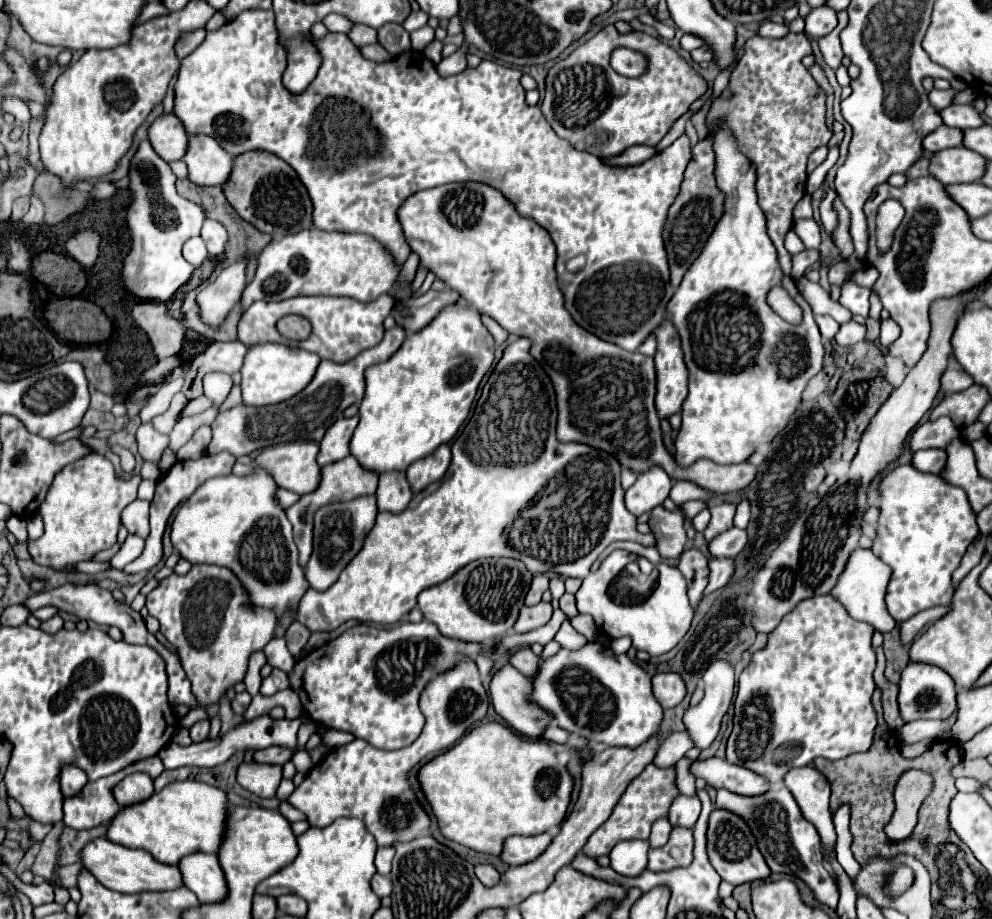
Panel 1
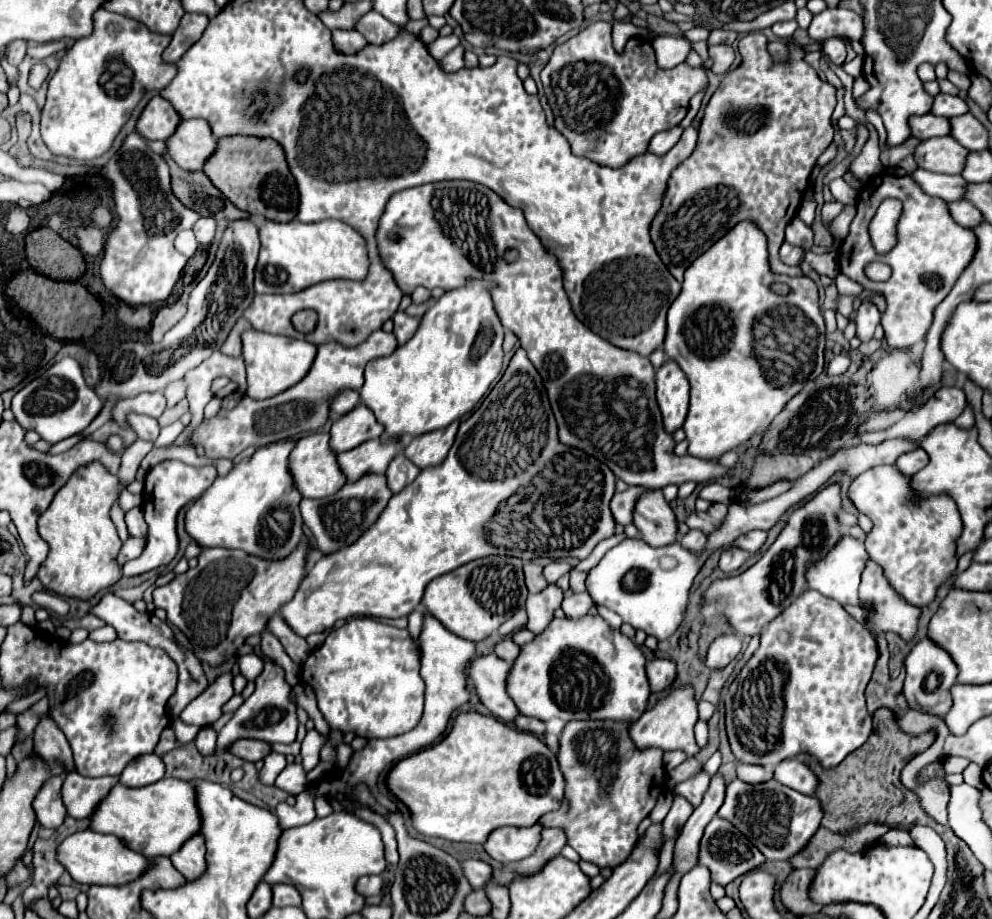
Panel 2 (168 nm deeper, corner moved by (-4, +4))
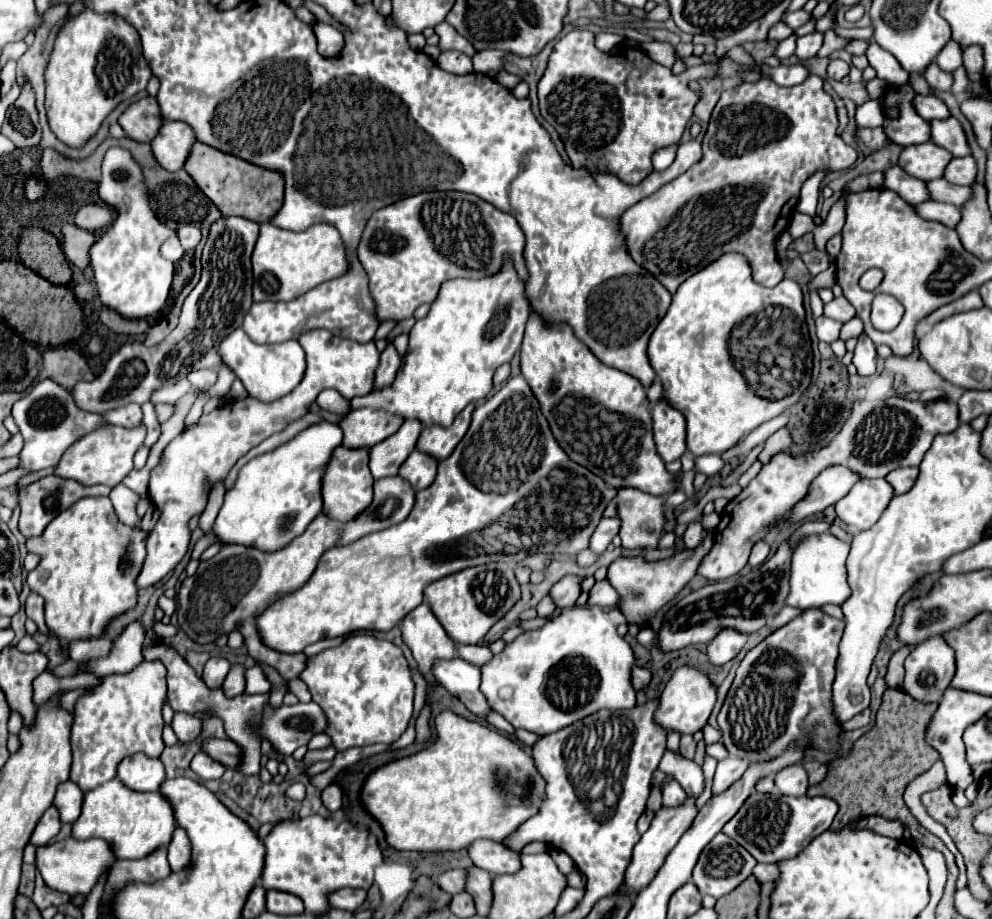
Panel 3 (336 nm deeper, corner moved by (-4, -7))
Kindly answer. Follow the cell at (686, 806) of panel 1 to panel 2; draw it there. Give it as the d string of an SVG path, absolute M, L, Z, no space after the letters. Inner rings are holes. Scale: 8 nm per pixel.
M701 772L701 774L697 774L691 780L685 780L685 782L675 784L673 790L671 790L671 794L673 796L683 796L685 800L689 800L693 804L693 808L697 808L701 804L701 800L703 800L703 794L709 788L709 780L711 778L705 772Z

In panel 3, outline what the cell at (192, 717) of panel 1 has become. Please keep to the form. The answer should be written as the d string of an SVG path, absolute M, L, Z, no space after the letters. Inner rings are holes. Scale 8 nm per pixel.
M253 665L251 669L247 669L245 673L247 677L247 689L245 693L269 693L271 691L271 681L267 679L267 675L263 673L263 669L259 665Z

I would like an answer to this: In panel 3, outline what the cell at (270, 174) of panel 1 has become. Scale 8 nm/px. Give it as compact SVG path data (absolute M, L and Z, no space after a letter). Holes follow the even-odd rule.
M193 143L183 169L191 175L197 187L219 207L221 215L239 215L251 221L269 221L283 201L283 179L275 171L255 167L239 157L211 149L203 143Z

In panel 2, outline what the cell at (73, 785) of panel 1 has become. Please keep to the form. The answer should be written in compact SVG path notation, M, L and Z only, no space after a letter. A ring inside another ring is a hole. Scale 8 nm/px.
M49 716L41 718L39 726L35 728L33 742L35 742L35 750L41 754L41 758L49 760L49 762L59 762L65 768L65 774L77 770L67 738L63 736L63 732L55 726L55 722Z

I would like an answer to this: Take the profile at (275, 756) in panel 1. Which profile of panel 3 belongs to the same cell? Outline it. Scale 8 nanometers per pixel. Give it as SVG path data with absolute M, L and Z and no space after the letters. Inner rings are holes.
M211 737L203 739L201 751L219 763L225 763L225 767L231 767L231 769L237 767L237 763L241 759L239 747L229 739L211 739Z

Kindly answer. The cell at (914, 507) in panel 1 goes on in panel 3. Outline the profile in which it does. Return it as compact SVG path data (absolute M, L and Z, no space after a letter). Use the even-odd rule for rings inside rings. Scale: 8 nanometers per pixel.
M861 479L835 503L835 513L845 525L863 531L875 525L891 497L891 485L885 479Z

